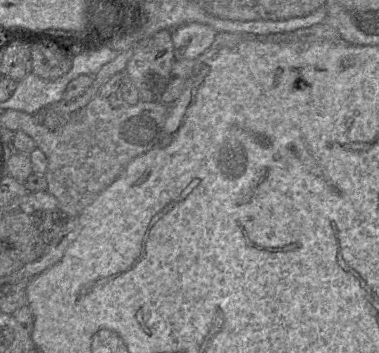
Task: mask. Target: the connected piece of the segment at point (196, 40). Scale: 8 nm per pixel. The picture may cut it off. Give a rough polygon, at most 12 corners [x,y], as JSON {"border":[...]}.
{"border":[[192,22],[171,30],[175,60],[195,59],[217,32]]}

